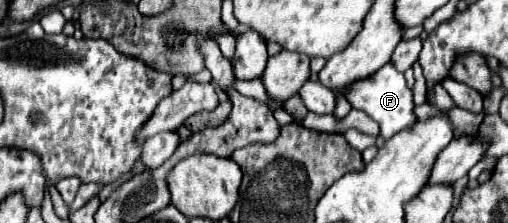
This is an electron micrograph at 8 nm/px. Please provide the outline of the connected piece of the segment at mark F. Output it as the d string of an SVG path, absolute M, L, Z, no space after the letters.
M390 62L386 66L382 66L378 72L374 72L370 78L358 80L354 86L348 86L344 90L344 98L358 110L366 112L372 120L376 120L380 124L380 136L384 140L394 136L394 130L404 130L412 124L416 124L416 116L414 116L414 102L412 102L412 92L406 86L404 74L400 74Z

